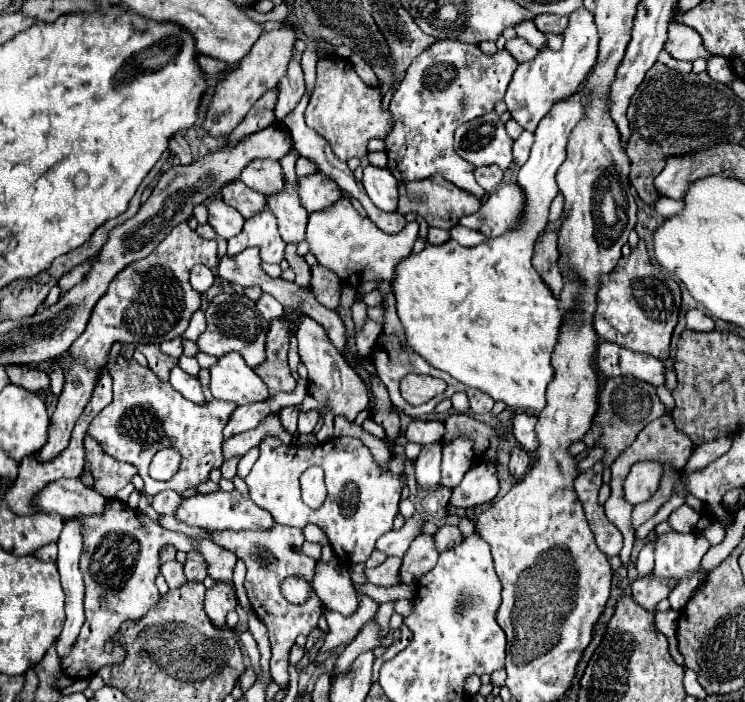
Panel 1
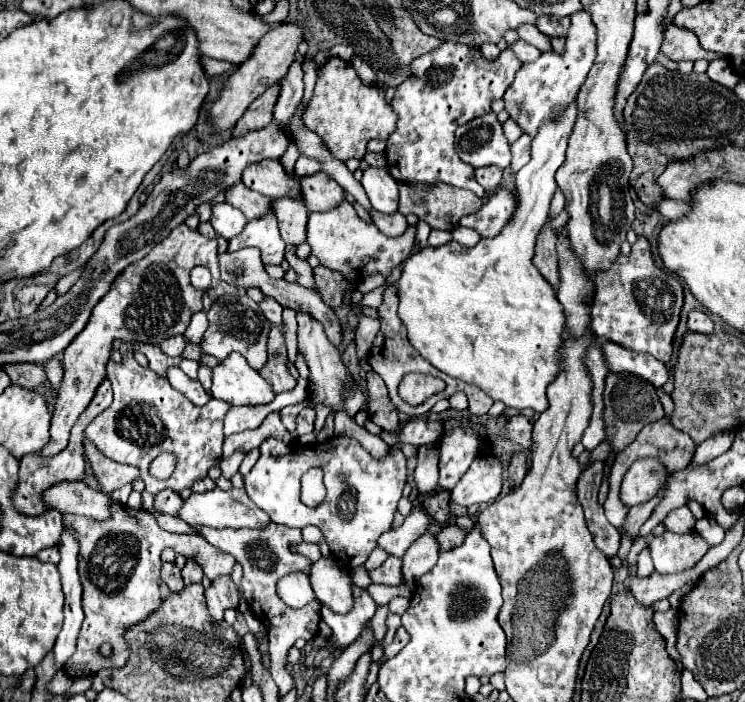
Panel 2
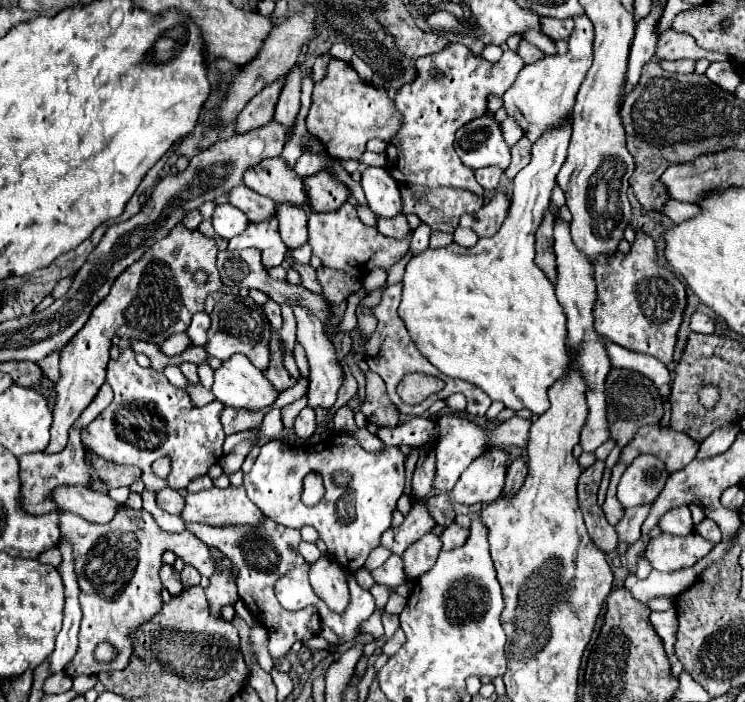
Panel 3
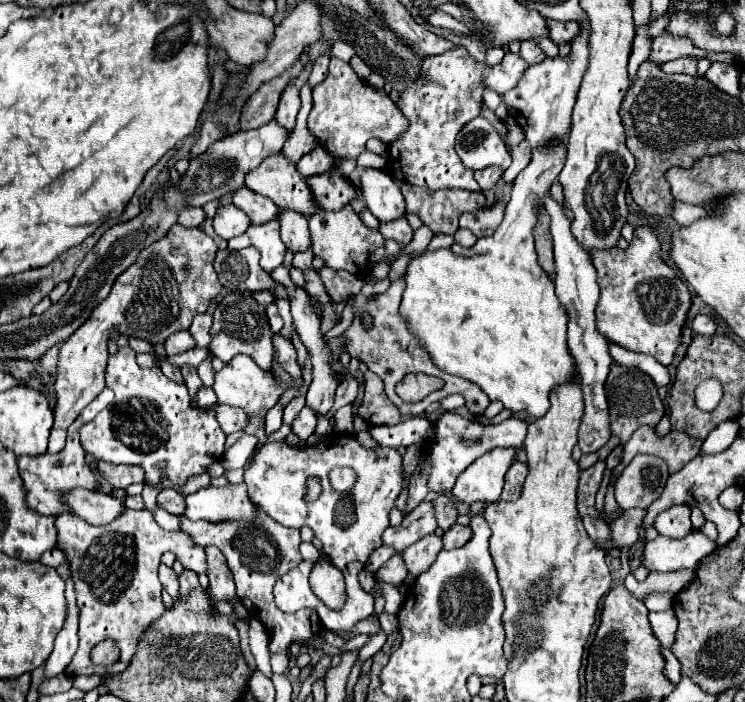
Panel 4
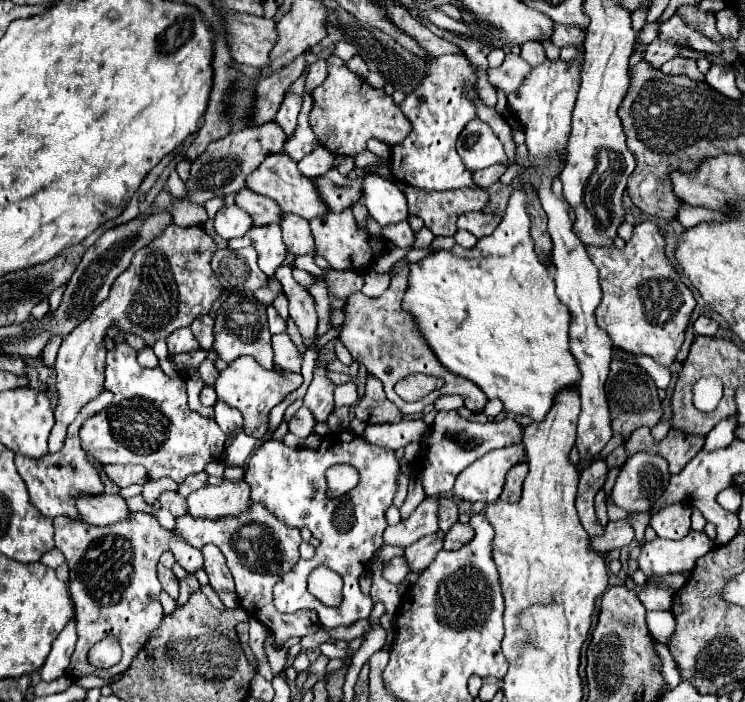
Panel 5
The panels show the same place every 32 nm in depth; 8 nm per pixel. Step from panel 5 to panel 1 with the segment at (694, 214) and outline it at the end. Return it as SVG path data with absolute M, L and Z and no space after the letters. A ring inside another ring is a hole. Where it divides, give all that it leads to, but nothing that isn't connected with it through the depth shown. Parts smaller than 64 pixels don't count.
M660 196L660 200L654 202L654 210L664 218L678 214L682 210L682 206L684 206L682 200L672 200L672 198L664 198L664 196Z

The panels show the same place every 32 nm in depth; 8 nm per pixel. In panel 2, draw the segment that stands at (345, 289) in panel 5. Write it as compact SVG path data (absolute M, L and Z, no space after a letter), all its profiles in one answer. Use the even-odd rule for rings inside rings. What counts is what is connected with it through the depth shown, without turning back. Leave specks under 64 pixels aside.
M324 266L314 268L314 282L316 282L316 292L320 294L324 304L330 308L338 308L342 304L342 296L346 294L348 288L356 288L354 284L348 284L344 276Z

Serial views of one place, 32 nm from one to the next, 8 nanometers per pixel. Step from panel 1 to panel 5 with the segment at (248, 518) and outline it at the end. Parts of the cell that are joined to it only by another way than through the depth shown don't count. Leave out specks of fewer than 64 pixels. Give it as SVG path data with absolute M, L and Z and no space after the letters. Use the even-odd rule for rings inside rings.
M226 480L222 486L204 486L188 498L188 516L220 520L240 516L250 510L248 484Z

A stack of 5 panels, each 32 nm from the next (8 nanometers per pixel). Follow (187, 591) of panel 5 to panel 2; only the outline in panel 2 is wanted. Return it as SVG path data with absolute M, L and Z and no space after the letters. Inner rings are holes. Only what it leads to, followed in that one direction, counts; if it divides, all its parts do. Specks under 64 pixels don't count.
M188 560L186 562L186 566L182 568L182 576L184 576L184 582L186 584L192 584L192 582L202 582L202 578L204 578L204 570L202 570L202 566L196 562L196 560Z

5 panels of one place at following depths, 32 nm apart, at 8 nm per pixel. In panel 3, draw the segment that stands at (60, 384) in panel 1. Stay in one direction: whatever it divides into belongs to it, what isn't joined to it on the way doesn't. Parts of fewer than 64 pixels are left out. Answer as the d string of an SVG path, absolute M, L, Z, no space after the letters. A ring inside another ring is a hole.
M54 352L50 356L46 356L42 362L40 362L40 368L44 370L44 374L56 384L60 380L60 352Z

